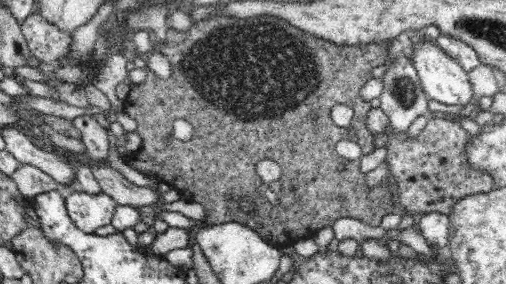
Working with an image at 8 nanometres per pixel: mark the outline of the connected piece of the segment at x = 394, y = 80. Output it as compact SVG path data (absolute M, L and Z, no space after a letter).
M385 39L385 41L377 44L385 47L386 50L384 62L381 64L384 66L384 73L379 77L383 82L383 89L381 89L378 97L380 108L387 115L390 126L394 131L406 131L417 117L428 113L429 98L423 88L420 87L418 75L413 64L403 54L398 42L395 42L395 39L393 41L386 41Z

